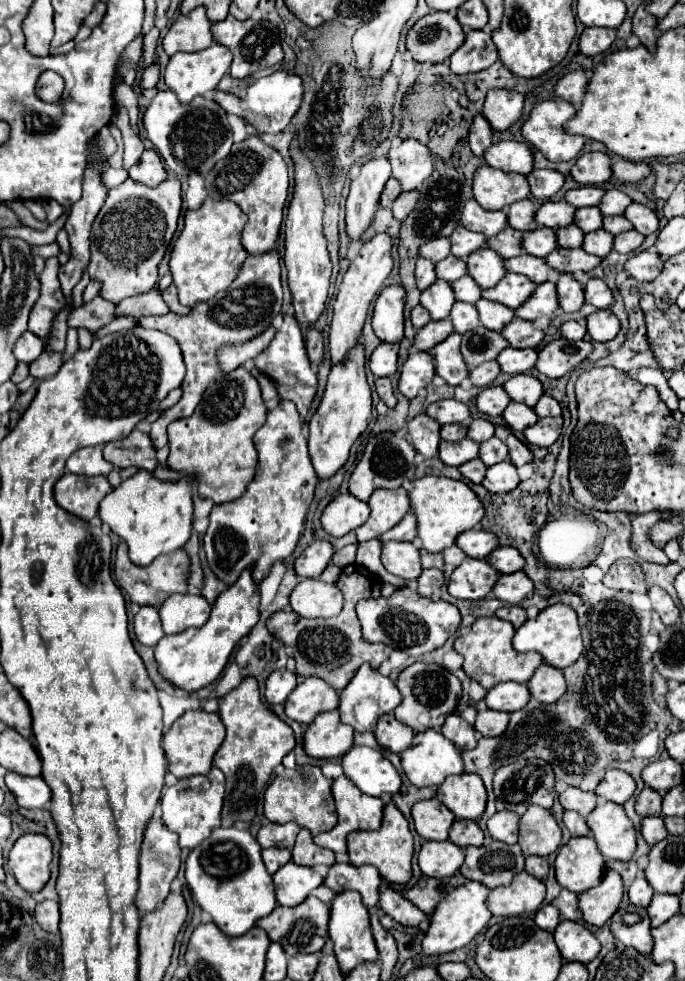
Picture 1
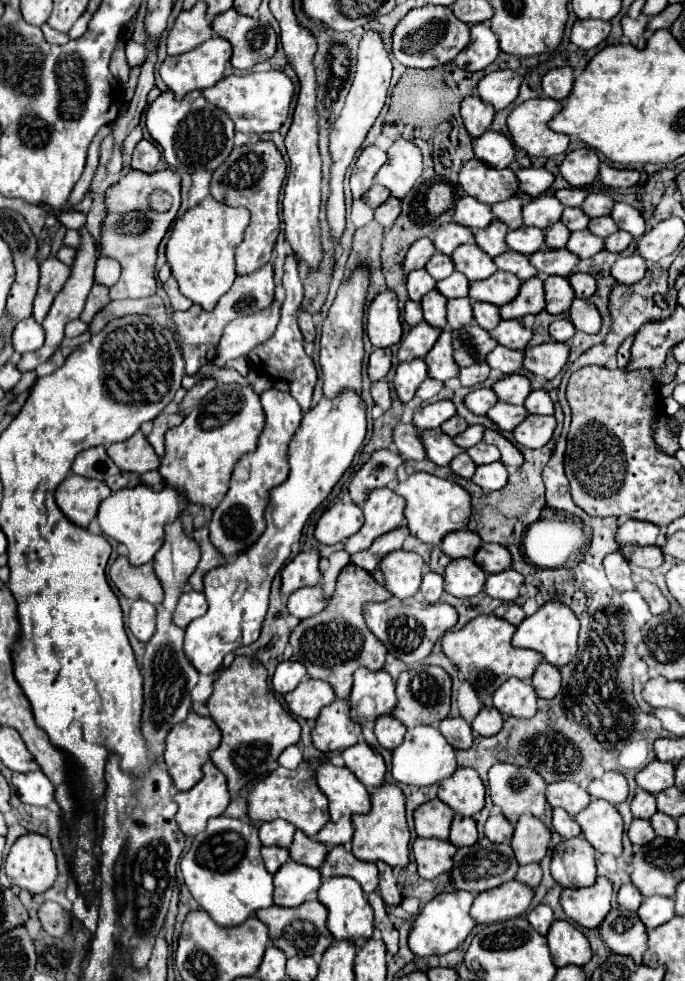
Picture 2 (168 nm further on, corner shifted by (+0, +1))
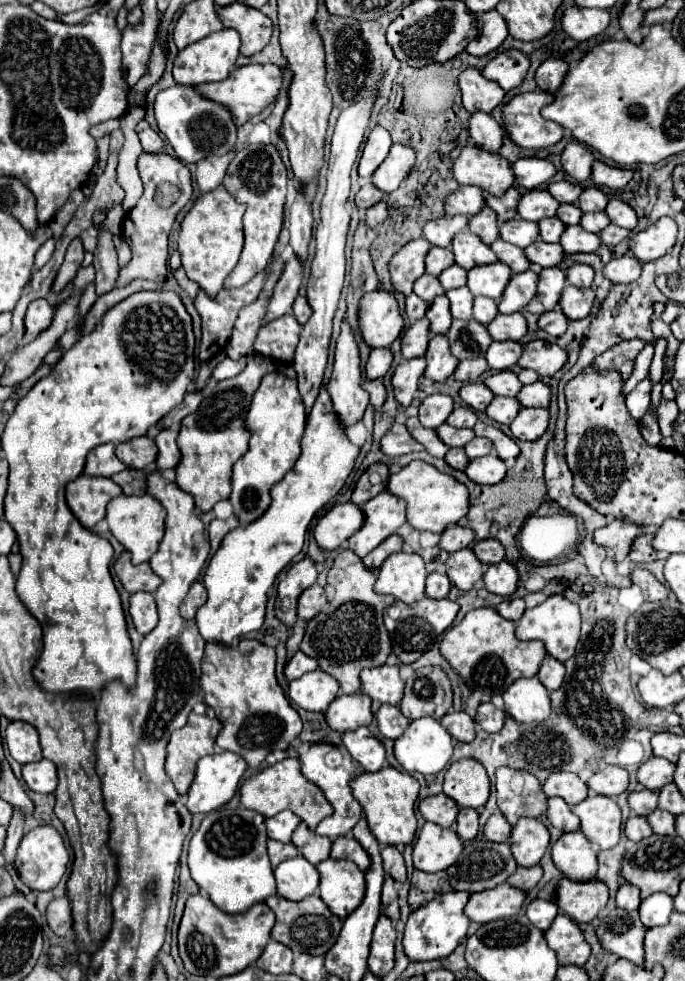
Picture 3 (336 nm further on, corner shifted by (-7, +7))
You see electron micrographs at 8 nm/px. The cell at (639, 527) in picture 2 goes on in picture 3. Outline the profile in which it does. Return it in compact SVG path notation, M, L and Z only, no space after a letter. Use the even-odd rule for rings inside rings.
M615 519L609 525L595 531L595 541L599 545L611 549L615 553L613 555L615 561L621 563L627 557L631 545L633 545L635 537L639 537L639 533L643 533L643 527Z

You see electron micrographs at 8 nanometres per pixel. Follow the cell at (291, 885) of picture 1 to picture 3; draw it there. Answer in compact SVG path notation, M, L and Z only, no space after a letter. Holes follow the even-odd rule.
M297 855L295 859L283 861L275 869L277 895L289 901L301 901L313 895L319 887L319 871L315 865L305 861L305 857Z

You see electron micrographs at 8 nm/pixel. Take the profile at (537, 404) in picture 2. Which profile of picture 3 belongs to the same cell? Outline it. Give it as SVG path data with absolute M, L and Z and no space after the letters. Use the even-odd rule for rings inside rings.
M535 381L531 385L523 385L517 399L519 399L521 407L549 407L551 389L543 381Z

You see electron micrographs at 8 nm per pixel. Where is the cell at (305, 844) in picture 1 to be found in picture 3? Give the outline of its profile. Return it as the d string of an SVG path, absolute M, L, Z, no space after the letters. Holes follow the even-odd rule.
M299 823L299 827L293 833L293 845L301 851L301 855L317 865L325 859L329 859L329 851L331 851L331 839L329 837L321 837L315 831L311 831L305 823Z

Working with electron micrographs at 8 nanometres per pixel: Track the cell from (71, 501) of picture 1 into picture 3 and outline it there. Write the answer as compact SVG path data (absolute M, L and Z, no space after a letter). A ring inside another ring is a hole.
M79 475L77 479L69 481L65 491L69 509L87 529L93 529L105 517L107 503L123 493L121 487L111 479L87 475Z

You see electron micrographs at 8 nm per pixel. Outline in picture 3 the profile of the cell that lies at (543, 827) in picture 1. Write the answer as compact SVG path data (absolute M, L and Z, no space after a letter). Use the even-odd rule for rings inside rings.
M521 817L511 831L511 851L519 865L531 867L539 863L549 847L549 829L537 817Z

